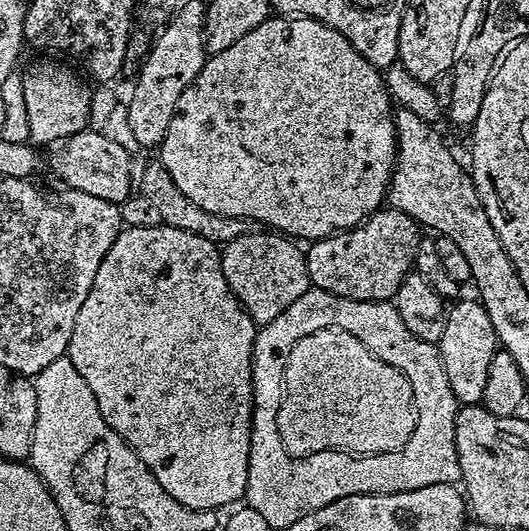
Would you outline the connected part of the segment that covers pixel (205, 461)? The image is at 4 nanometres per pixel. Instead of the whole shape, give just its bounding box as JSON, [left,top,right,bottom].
[65,224,256,511]

